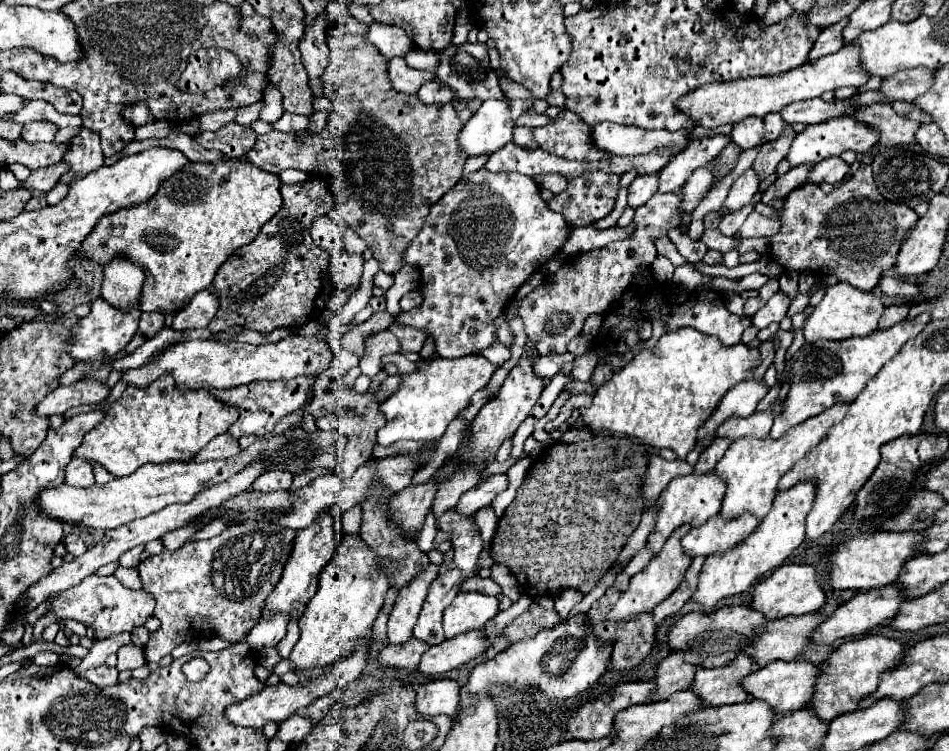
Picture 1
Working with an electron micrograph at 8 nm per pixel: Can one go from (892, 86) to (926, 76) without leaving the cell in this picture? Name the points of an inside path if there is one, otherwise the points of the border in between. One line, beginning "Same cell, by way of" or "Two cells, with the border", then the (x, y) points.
Same cell, by way of (910, 89)

